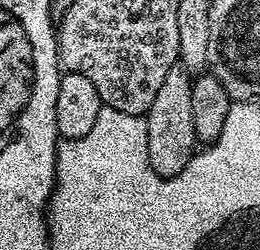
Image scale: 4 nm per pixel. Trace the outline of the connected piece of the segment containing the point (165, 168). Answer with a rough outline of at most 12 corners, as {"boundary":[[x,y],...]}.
{"boundary":[[191,74],[164,75],[144,114],[148,163],[175,177],[196,152]]}

